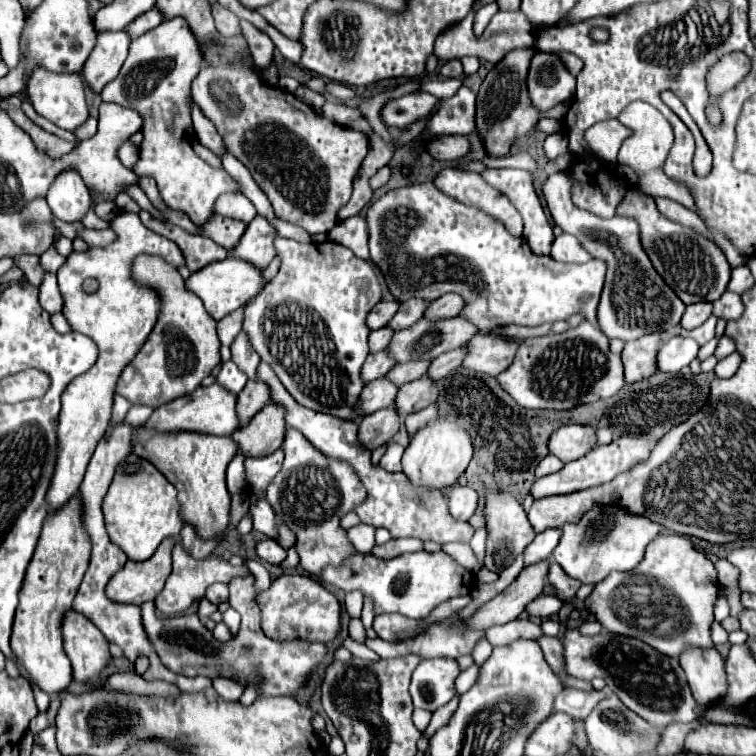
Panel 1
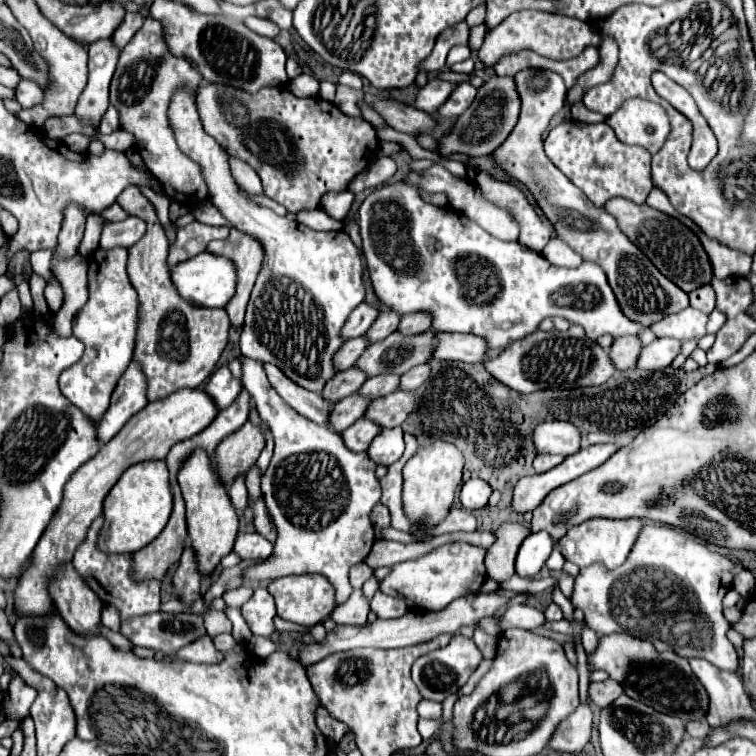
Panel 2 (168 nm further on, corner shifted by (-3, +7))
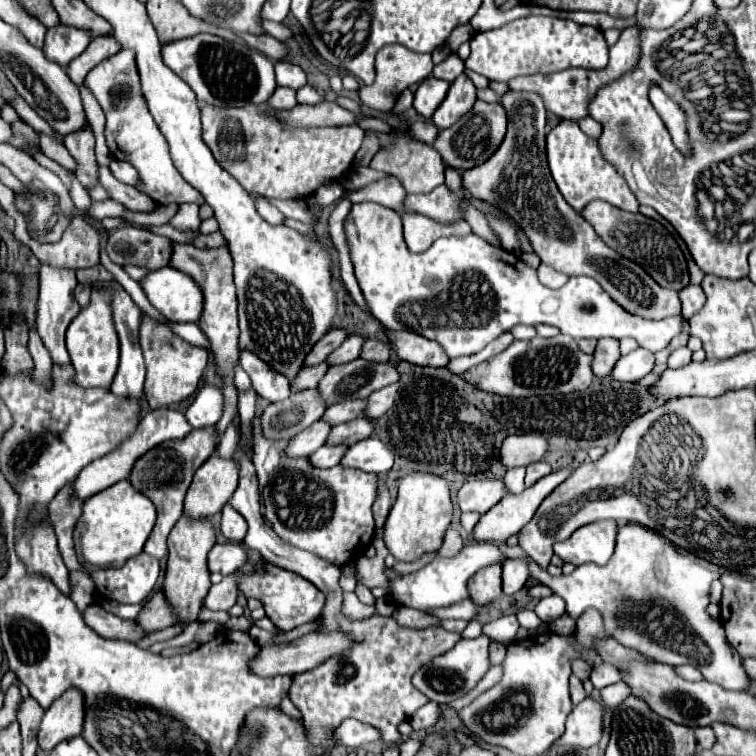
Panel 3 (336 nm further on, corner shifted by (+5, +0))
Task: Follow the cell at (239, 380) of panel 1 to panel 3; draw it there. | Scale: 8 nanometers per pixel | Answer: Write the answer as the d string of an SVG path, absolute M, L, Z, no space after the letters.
M206 384L200 388L196 394L194 402L190 404L186 418L190 420L192 428L204 428L204 426L214 426L224 412L224 394L218 386Z

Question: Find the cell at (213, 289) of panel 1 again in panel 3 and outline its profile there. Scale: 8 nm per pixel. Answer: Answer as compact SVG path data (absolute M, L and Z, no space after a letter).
M164 266L158 268L154 272L150 272L150 276L140 280L140 286L144 290L144 294L148 296L150 304L170 322L198 322L204 310L204 294L202 288L194 282L192 276L188 276L186 272L178 272L172 266Z

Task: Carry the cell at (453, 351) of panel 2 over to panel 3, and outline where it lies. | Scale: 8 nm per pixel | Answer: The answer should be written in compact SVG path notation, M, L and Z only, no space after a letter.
M384 330L384 332L390 344L394 346L396 354L404 362L416 366L434 366L434 368L444 368L450 362L444 348L434 340L428 340L414 332L394 332L394 330Z

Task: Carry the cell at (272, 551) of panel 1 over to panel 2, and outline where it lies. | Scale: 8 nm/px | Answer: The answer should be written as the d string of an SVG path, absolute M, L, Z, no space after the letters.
M240 533L236 537L234 549L232 549L240 561L248 561L248 559L264 559L272 553L272 543L266 541L262 535L258 533Z

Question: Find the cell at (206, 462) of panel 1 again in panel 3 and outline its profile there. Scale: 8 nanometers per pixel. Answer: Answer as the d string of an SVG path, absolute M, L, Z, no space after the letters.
M182 514L182 518L176 522L174 530L168 536L168 568L166 568L166 580L162 590L166 592L166 600L178 608L180 622L188 624L196 620L198 610L202 606L202 600L206 598L206 592L210 588L210 570L208 570L208 552L216 544L216 530L210 522L210 518L190 518L188 514Z

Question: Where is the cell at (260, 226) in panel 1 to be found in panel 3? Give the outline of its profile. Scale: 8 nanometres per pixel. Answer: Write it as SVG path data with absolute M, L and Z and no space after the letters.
M174 244L170 266L194 276L194 280L198 280L198 284L202 284L202 290L206 296L204 312L202 312L198 326L210 338L212 354L218 362L220 374L224 378L222 392L226 396L226 412L222 414L222 420L216 424L216 428L222 428L222 432L224 432L226 426L230 424L232 416L236 414L236 404L238 404L238 392L232 384L232 366L238 362L238 316L236 316L238 298L236 298L236 286L234 286L234 274L232 274L234 260L232 260L228 248L194 248L194 246L186 246L186 244Z

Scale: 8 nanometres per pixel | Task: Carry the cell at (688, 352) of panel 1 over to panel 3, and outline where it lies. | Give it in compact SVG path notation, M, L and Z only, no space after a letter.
M636 348L634 352L622 356L612 370L612 378L618 382L638 382L654 368L654 354L646 348Z

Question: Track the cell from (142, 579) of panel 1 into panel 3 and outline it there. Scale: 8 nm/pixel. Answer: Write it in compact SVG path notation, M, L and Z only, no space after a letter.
M216 426L198 428L198 430L192 430L190 436L186 436L186 440L170 440L166 444L160 444L158 448L152 448L134 466L134 472L130 474L132 486L138 492L142 492L144 496L148 496L158 510L156 526L154 526L148 542L144 544L146 554L150 554L158 560L162 560L168 554L166 538L168 538L170 530L174 528L174 524L178 522L178 518L182 516L182 512L184 512L184 496L186 496L186 490L192 482L192 476L196 474L200 464L206 462L208 456L212 456L216 452L218 440L220 440L220 434L218 434Z

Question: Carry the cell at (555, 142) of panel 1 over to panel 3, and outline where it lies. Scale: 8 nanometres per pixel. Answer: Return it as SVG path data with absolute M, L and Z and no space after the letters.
M562 120L548 132L546 156L554 182L558 184L558 190L576 212L582 212L592 200L606 200L620 210L638 212L638 200L630 192L624 176L618 174L618 170L602 156L598 140L586 136L574 120Z

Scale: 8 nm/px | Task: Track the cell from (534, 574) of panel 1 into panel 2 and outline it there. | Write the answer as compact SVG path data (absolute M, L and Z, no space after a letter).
M478 593L478 595L468 595L462 597L458 601L452 601L446 609L442 611L422 611L422 609L412 609L406 615L402 615L400 619L376 619L374 623L366 623L366 625L336 625L332 631L326 633L326 639L322 643L312 643L312 645L304 645L298 653L298 661L308 667L312 663L318 663L322 659L326 659L330 653L340 653L340 651L350 651L356 647L378 647L378 649L396 649L396 647L410 647L410 645L418 645L424 641L434 639L440 633L458 633L458 629L462 625L474 625L478 623L478 619L482 617L492 617L494 611L502 605L506 605L508 599L494 595L494 593Z

